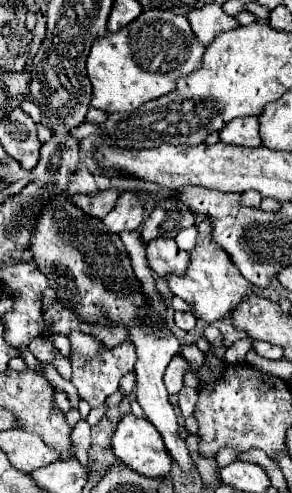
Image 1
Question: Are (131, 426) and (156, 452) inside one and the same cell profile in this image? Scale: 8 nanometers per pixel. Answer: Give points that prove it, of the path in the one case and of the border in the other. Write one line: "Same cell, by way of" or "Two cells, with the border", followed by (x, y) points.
Same cell, by way of (139, 441), (154, 455)

